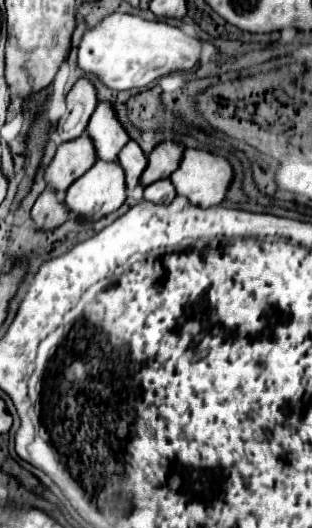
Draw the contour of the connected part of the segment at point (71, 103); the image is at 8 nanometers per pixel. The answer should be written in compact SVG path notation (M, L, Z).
M79 78L67 94L67 112L59 120L57 132L63 142L81 136L97 106L97 88L89 78Z

